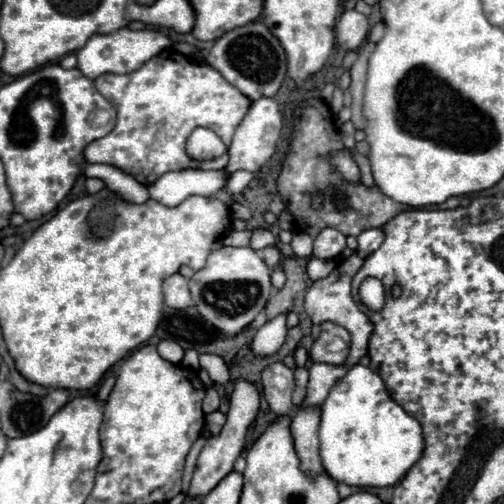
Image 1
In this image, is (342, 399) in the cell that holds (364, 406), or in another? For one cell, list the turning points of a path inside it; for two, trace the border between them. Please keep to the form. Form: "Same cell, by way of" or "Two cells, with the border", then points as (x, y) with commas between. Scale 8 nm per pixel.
Same cell, by way of (354, 406)

